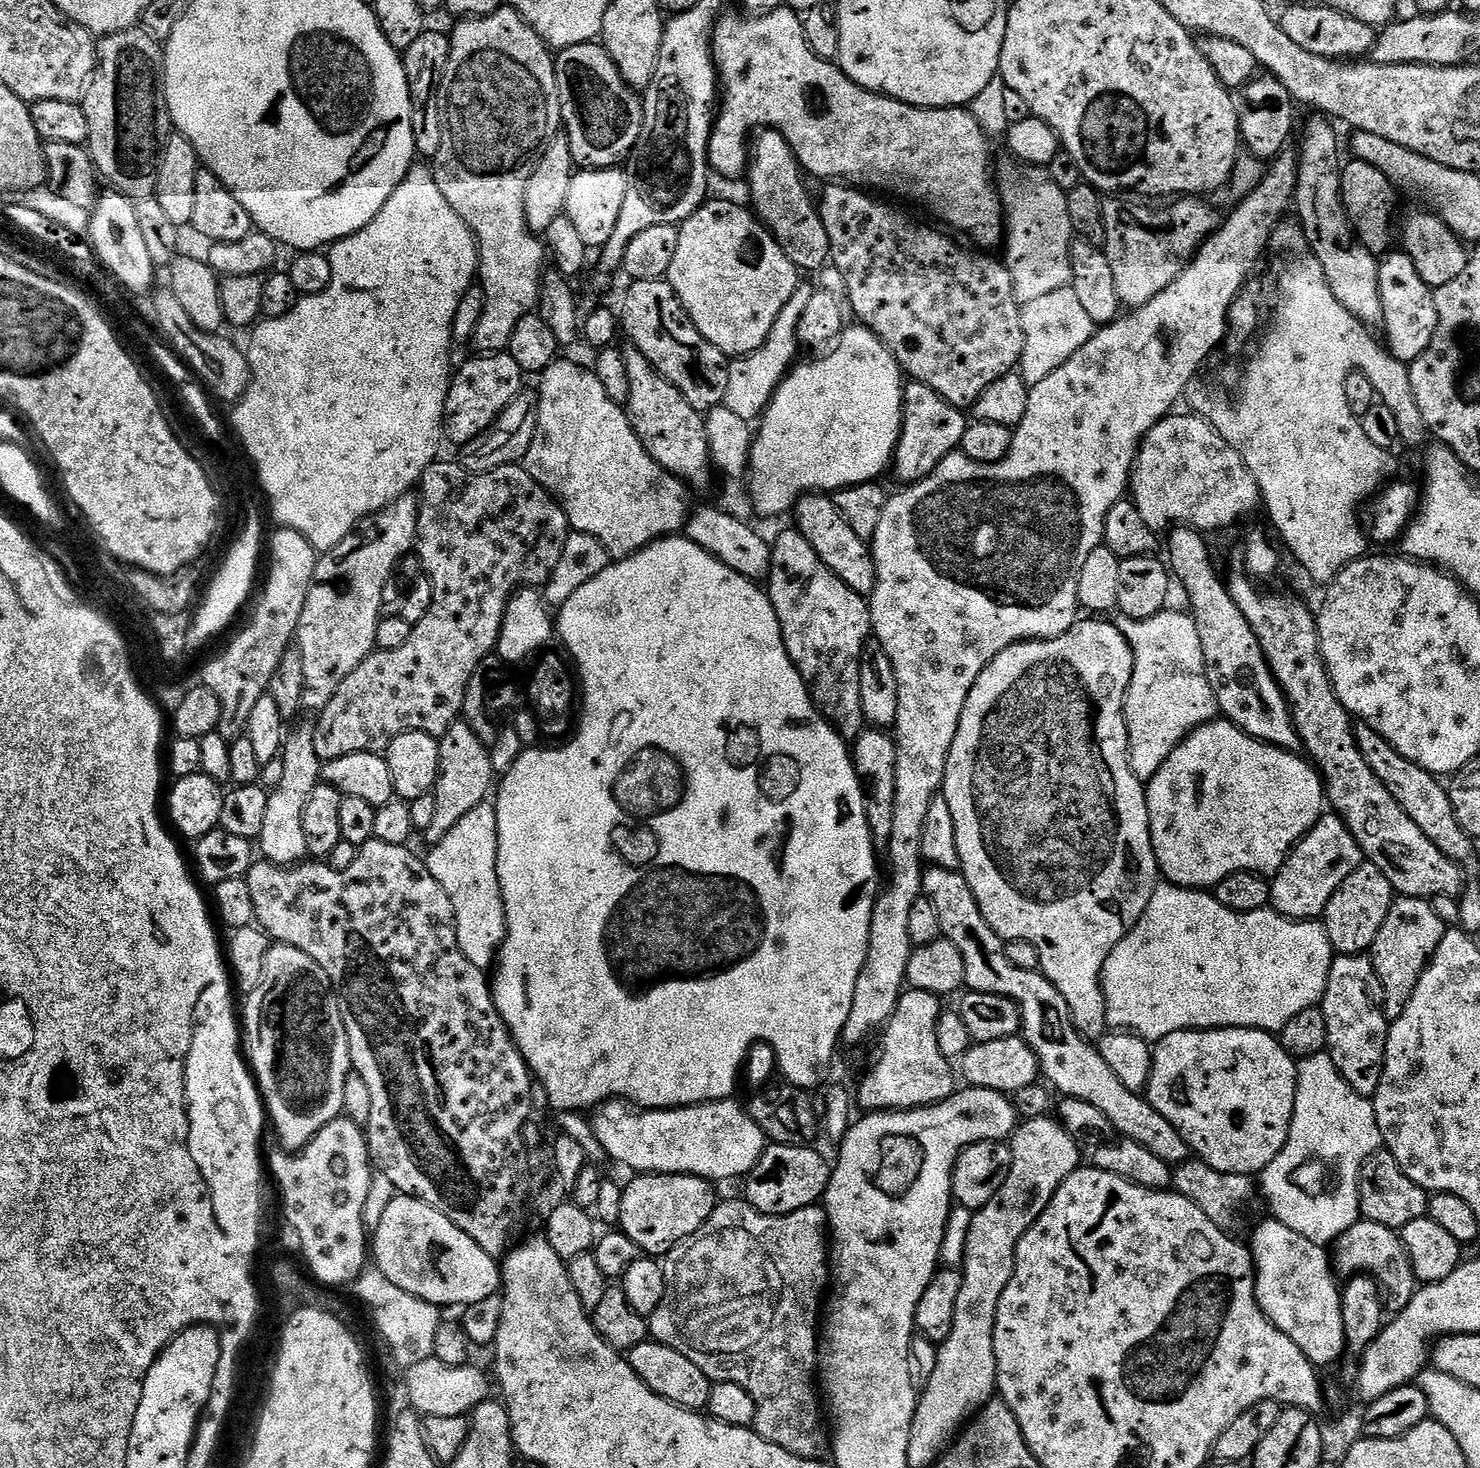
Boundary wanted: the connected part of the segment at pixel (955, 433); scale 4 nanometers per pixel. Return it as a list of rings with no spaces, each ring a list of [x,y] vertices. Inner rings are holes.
[[[909,383],[904,390],[904,421],[900,427],[896,454],[890,465],[891,475],[896,475],[904,486],[920,483],[940,465],[942,458],[961,447],[969,425],[969,417],[930,390],[930,386]]]

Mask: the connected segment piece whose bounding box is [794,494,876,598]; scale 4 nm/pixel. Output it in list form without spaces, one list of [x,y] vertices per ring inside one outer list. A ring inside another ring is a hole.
[[[828,494],[802,495],[794,507],[795,514],[794,527],[804,535],[806,542],[810,542],[810,546],[814,546],[814,554],[818,554],[818,558],[822,558],[828,569],[838,578],[842,578],[842,582],[846,582],[850,590],[865,598],[871,597],[876,585],[872,549],[858,538],[858,534],[854,534],[854,530],[850,530],[850,522],[842,518],[835,499]]]

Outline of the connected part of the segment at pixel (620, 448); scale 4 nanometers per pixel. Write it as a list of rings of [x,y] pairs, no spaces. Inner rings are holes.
[[[558,358],[545,372],[539,373],[538,380],[540,380],[540,388],[538,387],[538,399],[536,401],[536,433],[530,442],[530,450],[524,455],[522,467],[530,474],[530,478],[534,478],[534,482],[538,482],[553,498],[559,501],[560,509],[568,519],[569,529],[582,534],[590,534],[598,542],[602,542],[602,546],[607,550],[613,561],[625,560],[627,556],[641,552],[647,544],[652,544],[656,540],[663,540],[665,536],[679,533],[685,527],[690,516],[690,511],[688,512],[689,489],[684,481],[670,475],[658,462],[654,462],[654,458],[650,458],[650,454],[642,446],[638,434],[632,428],[632,422],[628,418],[627,411],[621,405],[615,404],[610,398],[610,394],[606,394],[606,389],[602,387],[602,382],[598,382],[595,371],[588,369],[587,372],[582,365],[575,364],[572,360]]]

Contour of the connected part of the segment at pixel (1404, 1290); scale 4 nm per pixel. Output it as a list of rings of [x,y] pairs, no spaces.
[[[1361,1218],[1331,1245],[1330,1259],[1333,1269],[1341,1277],[1344,1275],[1344,1278],[1351,1278],[1361,1274],[1371,1276],[1389,1297],[1393,1296],[1393,1300],[1390,1300],[1393,1313],[1399,1314],[1403,1308],[1410,1306],[1416,1296],[1418,1281],[1397,1229],[1378,1226],[1378,1222]]]

